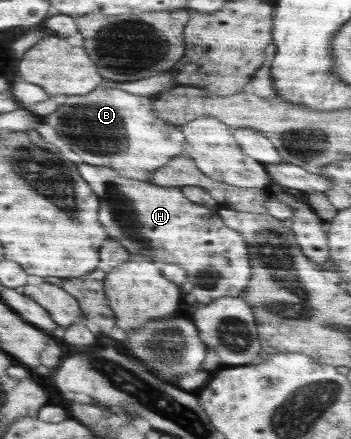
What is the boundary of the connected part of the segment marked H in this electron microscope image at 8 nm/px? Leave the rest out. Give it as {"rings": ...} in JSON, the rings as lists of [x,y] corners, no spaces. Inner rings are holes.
{"rings":[[[77,164],[81,178],[95,188],[95,194],[99,196],[99,220],[105,226],[105,232],[115,238],[125,250],[139,256],[151,256],[157,262],[167,264],[179,264],[187,270],[189,284],[193,284],[191,294],[197,302],[208,305],[221,297],[234,297],[247,286],[249,282],[249,252],[245,246],[245,240],[241,240],[241,234],[235,230],[229,230],[215,208],[205,208],[195,202],[189,202],[179,188],[163,188],[147,182],[129,180],[115,170],[103,168],[103,166],[89,166],[89,164]]]}

